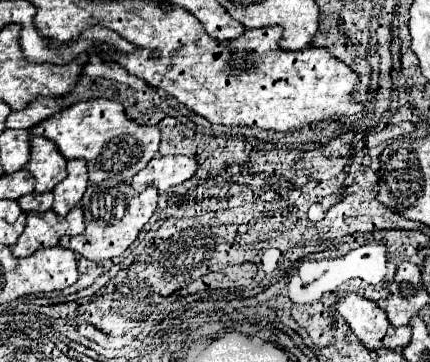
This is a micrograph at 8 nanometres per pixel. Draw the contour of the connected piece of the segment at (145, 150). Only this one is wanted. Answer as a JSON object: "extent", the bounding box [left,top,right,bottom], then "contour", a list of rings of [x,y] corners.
{"extent":[27,98,159,182],"contour":[[[107,98],[81,100],[65,110],[45,118],[27,130],[29,136],[43,136],[51,140],[67,160],[83,158],[89,168],[89,182],[101,180],[127,180],[135,176],[157,154],[159,130],[157,126],[141,126],[125,116],[123,104]]]}

